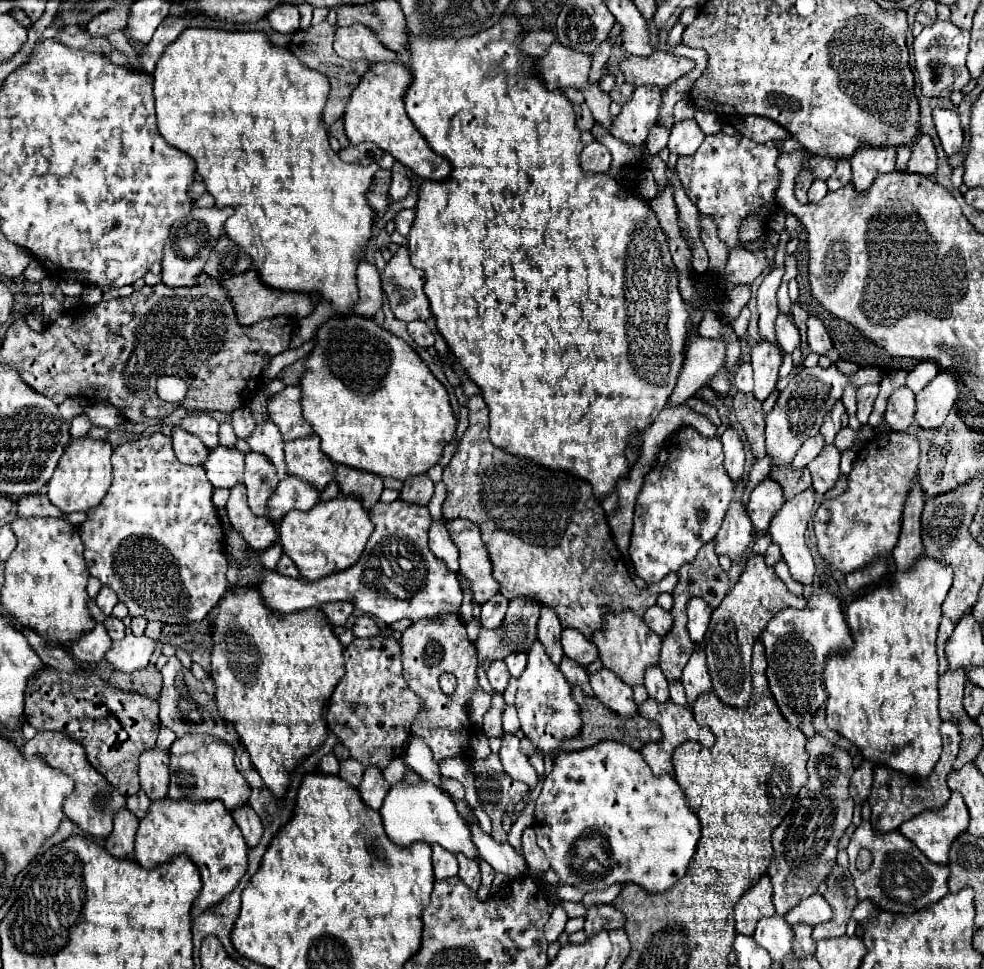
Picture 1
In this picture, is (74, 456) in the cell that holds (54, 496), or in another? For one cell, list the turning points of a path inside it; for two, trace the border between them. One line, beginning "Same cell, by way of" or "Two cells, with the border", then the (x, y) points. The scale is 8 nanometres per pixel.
Same cell, by way of (71, 465)

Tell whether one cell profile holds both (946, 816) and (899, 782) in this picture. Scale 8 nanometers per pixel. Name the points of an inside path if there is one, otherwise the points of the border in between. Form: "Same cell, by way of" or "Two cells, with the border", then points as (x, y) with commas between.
Two cells, with the border (898, 830), (901, 823), (912, 819), (915, 815), (919, 815), (923, 811), (943, 807), (949, 800), (952, 792)

